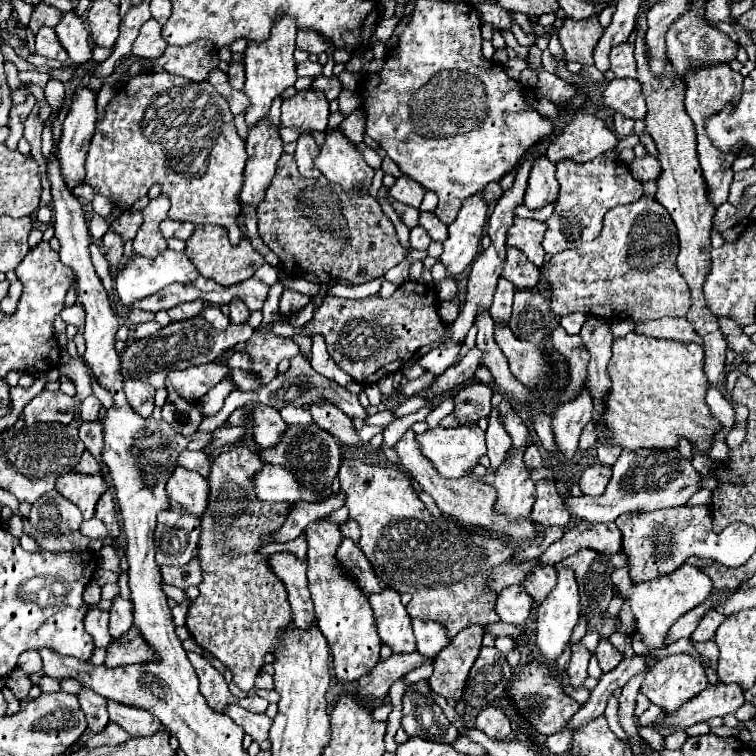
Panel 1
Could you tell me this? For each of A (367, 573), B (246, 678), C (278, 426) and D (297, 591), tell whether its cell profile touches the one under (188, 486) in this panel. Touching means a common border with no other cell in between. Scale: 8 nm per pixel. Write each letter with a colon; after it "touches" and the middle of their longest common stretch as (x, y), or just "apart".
A: apart
B: touches (206, 497)
C: apart
D: apart

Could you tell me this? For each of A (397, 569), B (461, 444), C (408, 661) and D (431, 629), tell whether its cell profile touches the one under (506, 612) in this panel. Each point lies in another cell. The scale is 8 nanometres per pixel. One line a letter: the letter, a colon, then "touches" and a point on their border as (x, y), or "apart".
A: touches (495, 608)
B: apart
C: apart
D: apart

